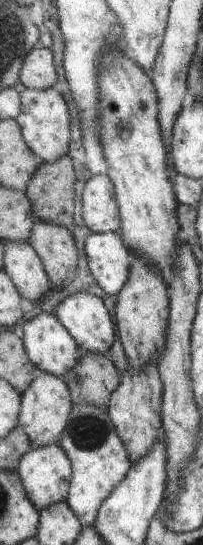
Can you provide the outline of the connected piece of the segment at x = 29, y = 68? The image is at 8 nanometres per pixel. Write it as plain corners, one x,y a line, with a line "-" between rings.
37,43
29,55
25,57
19,80
26,88
45,91
54,88
58,81
53,67
53,55
49,49
45,49
41,43

